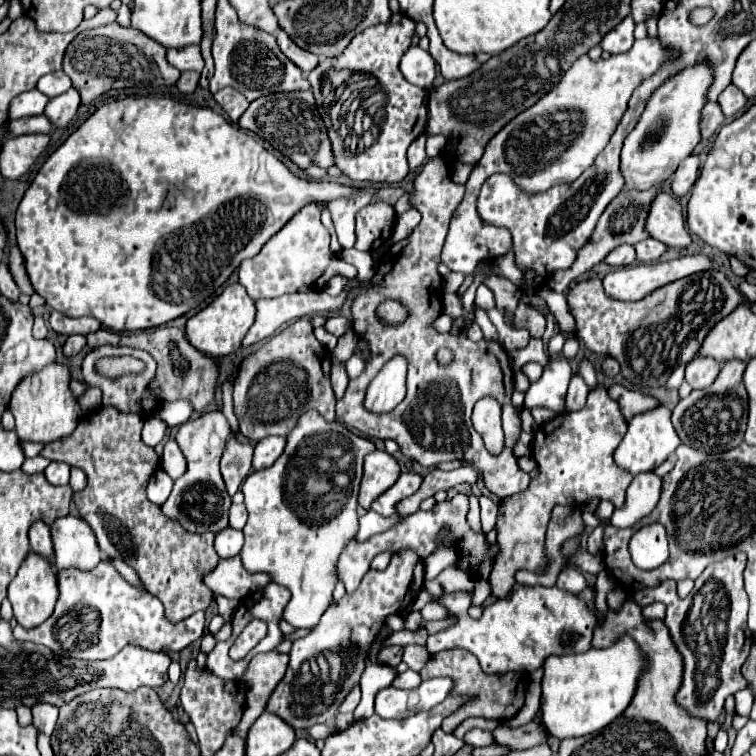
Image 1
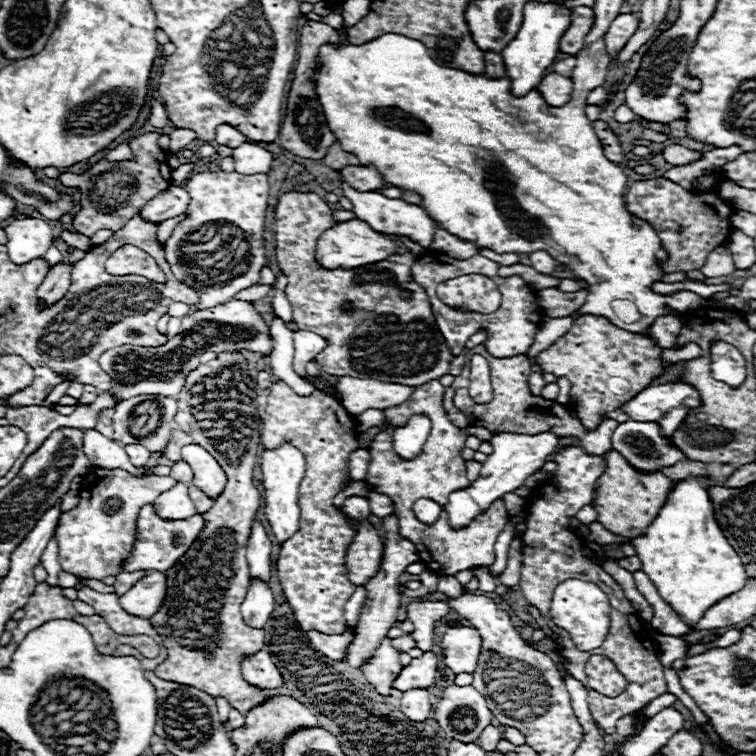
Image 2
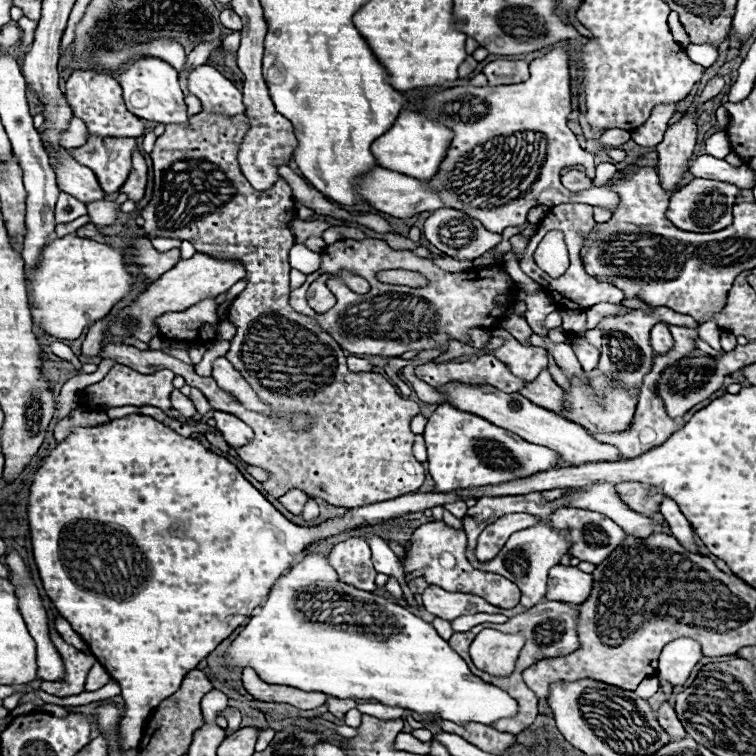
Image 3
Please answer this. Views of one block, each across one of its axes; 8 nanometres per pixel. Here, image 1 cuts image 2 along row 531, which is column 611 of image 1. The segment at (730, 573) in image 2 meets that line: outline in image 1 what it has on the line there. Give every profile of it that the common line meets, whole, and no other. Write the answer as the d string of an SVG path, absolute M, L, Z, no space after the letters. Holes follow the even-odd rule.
M624 636L604 650L590 648L584 654L550 656L542 668L542 720L548 732L562 740L598 732L618 718L634 696L644 658L634 640Z

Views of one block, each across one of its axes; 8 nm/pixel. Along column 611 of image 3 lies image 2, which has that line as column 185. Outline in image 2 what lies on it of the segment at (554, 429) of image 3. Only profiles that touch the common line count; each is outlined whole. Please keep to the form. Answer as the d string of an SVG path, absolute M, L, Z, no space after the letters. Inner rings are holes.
M186 444L182 446L182 460L188 462L194 472L194 486L198 486L204 494L212 498L216 498L222 492L226 484L226 472L216 462L216 458L210 456L210 452L206 452L198 444Z

